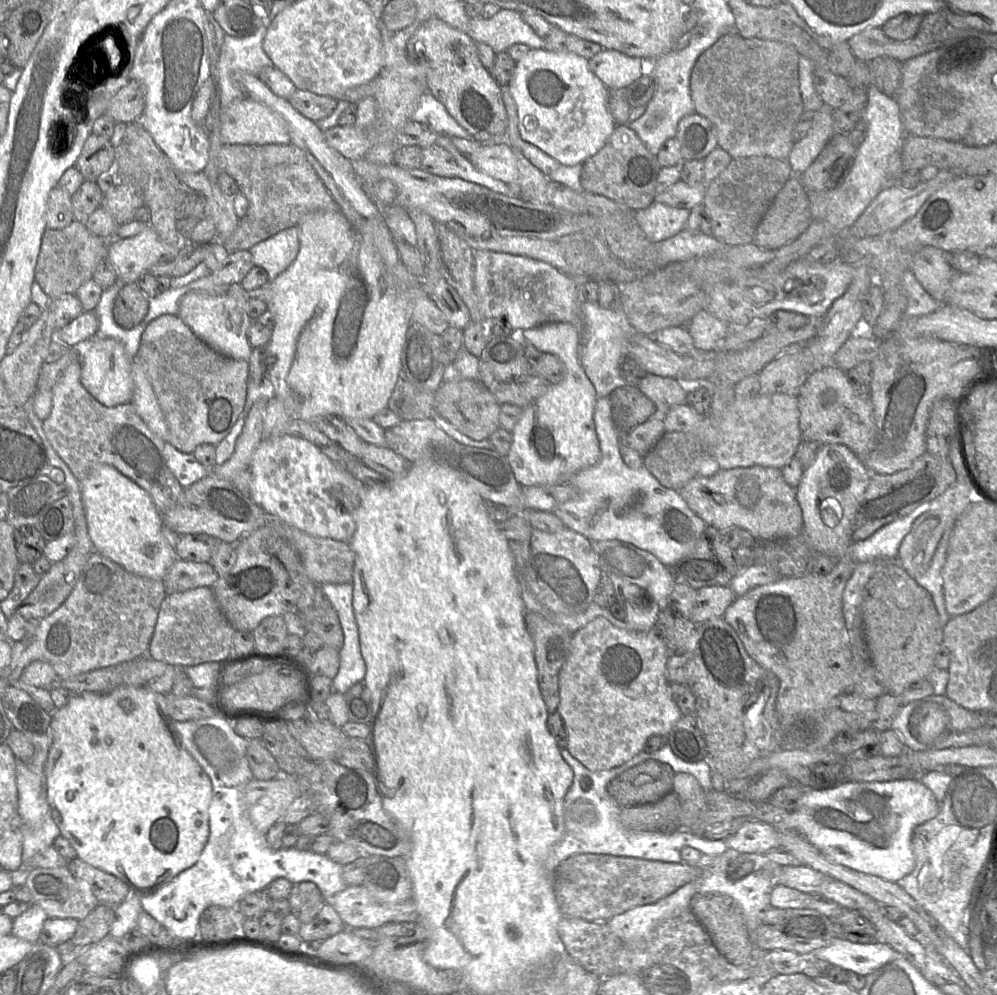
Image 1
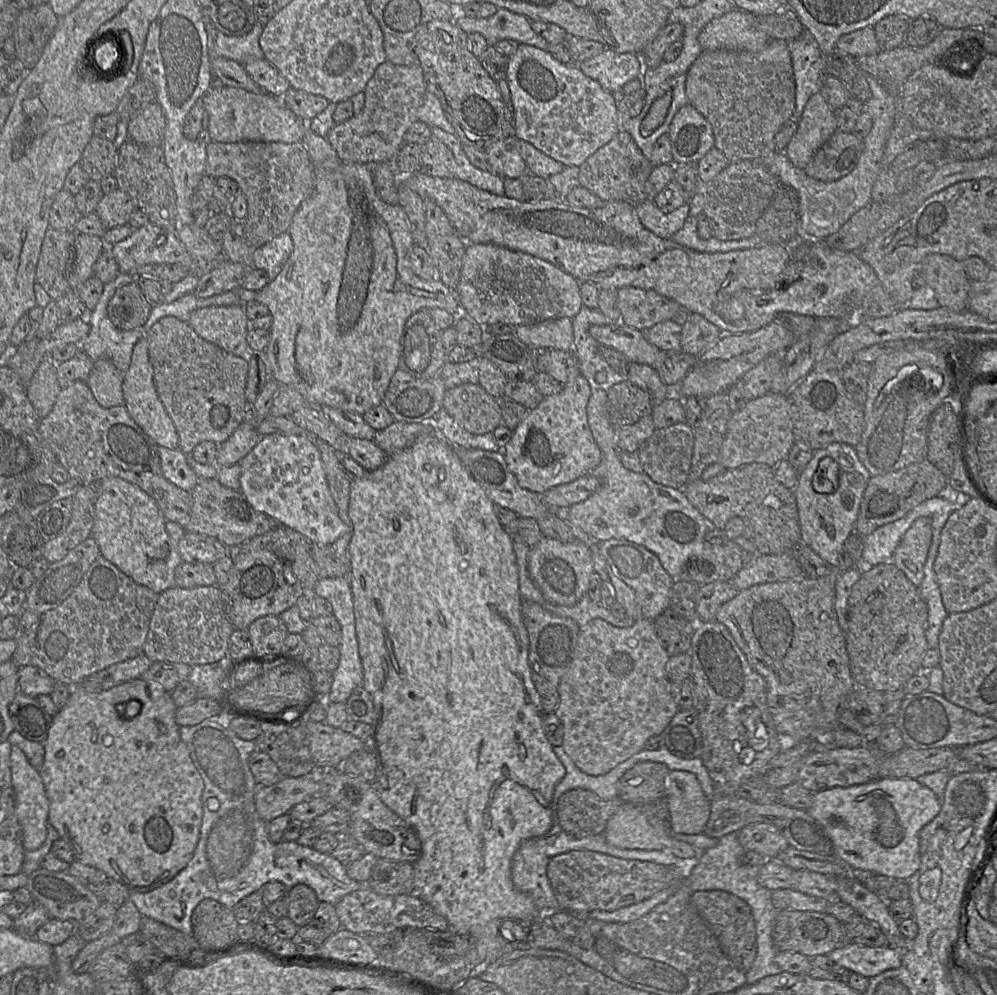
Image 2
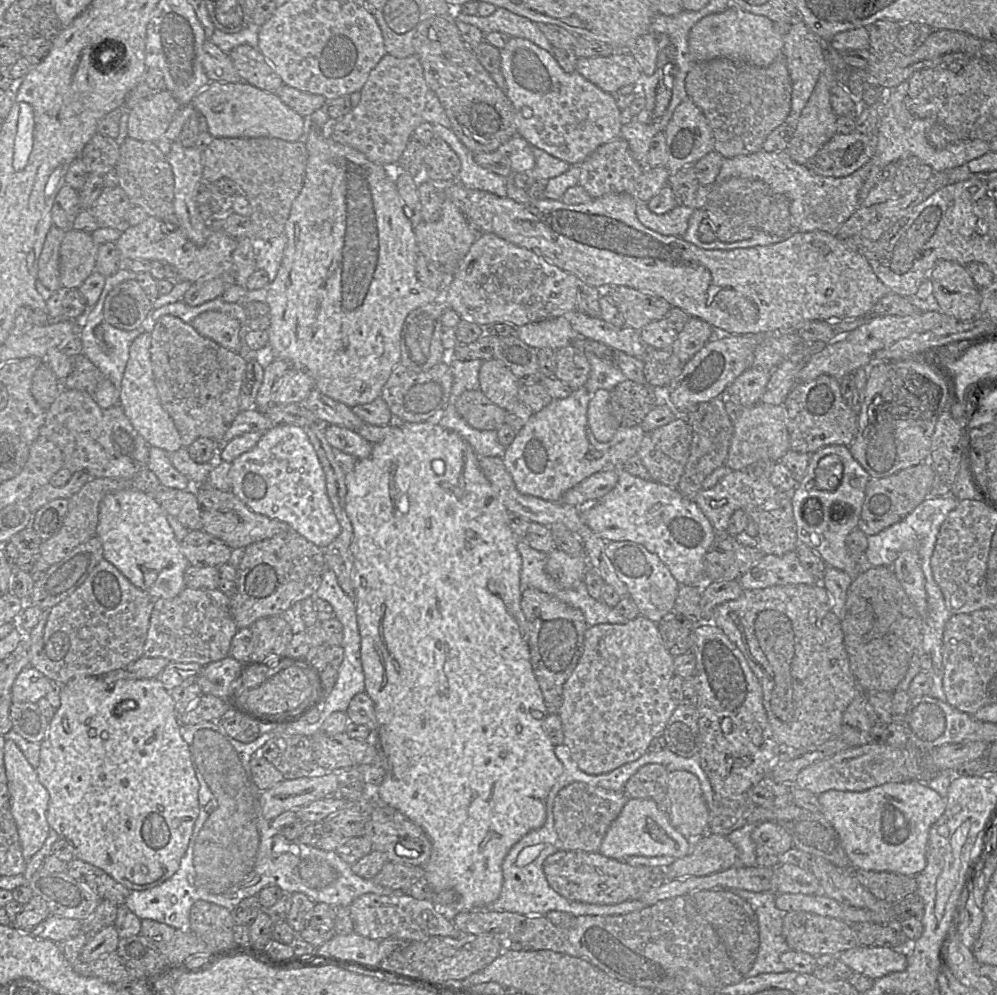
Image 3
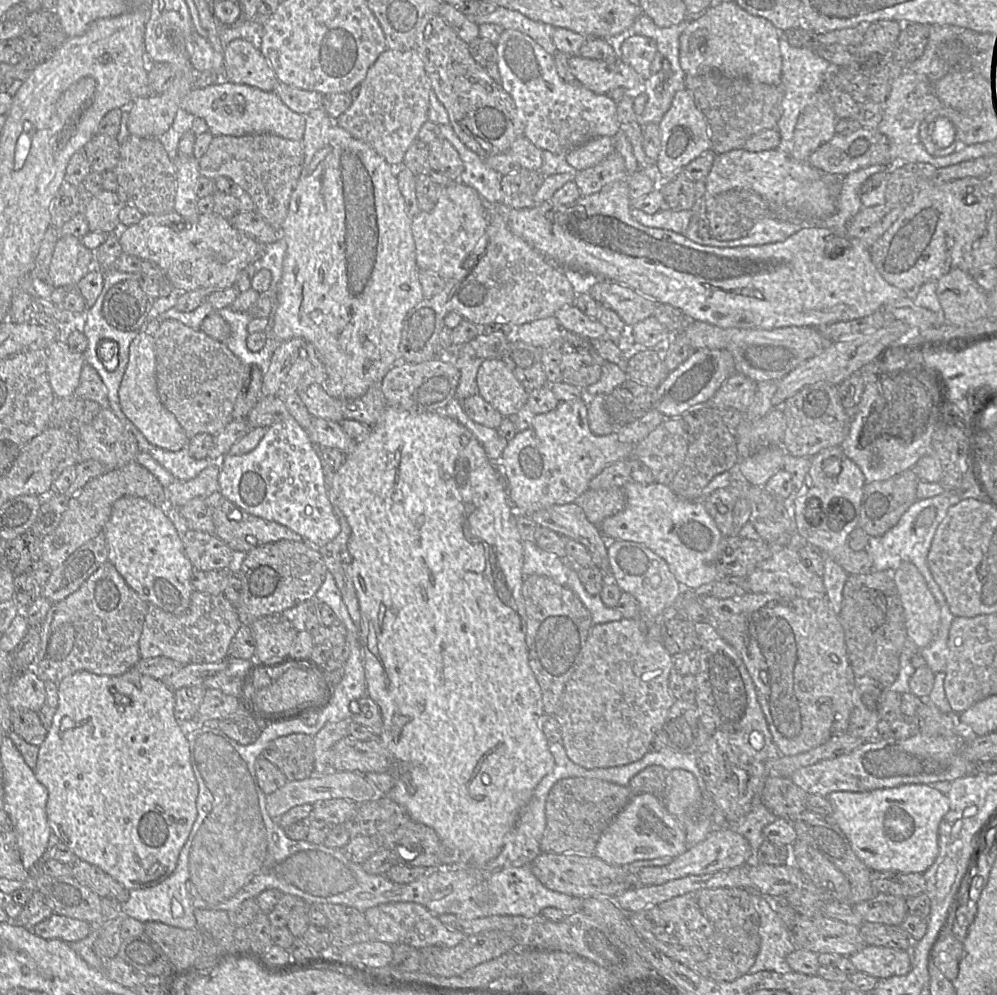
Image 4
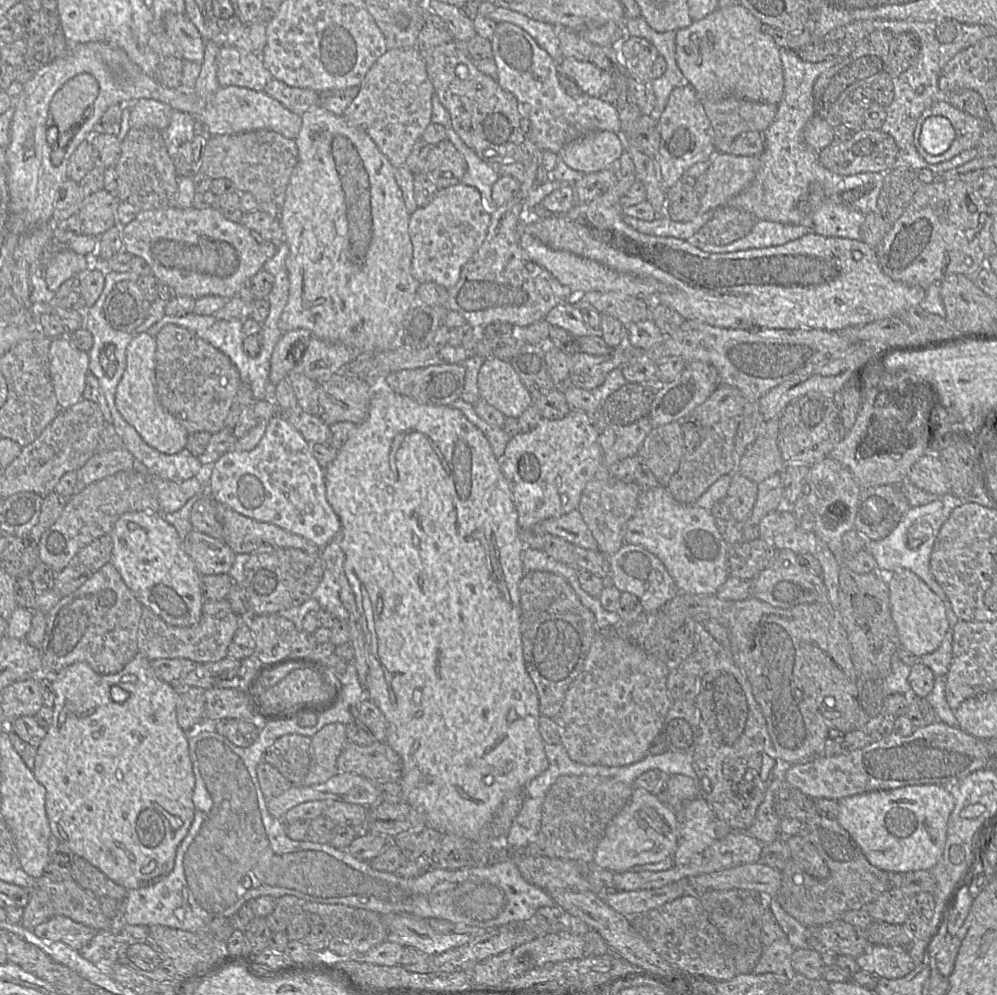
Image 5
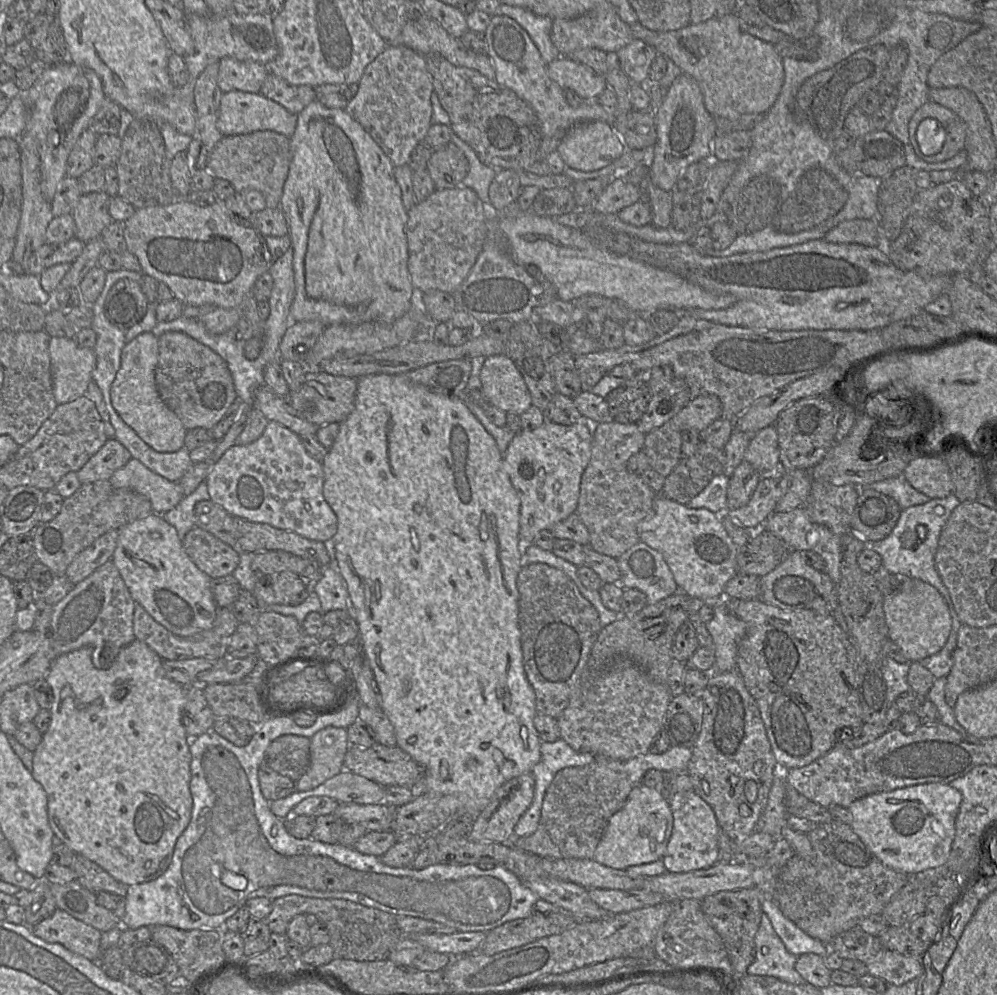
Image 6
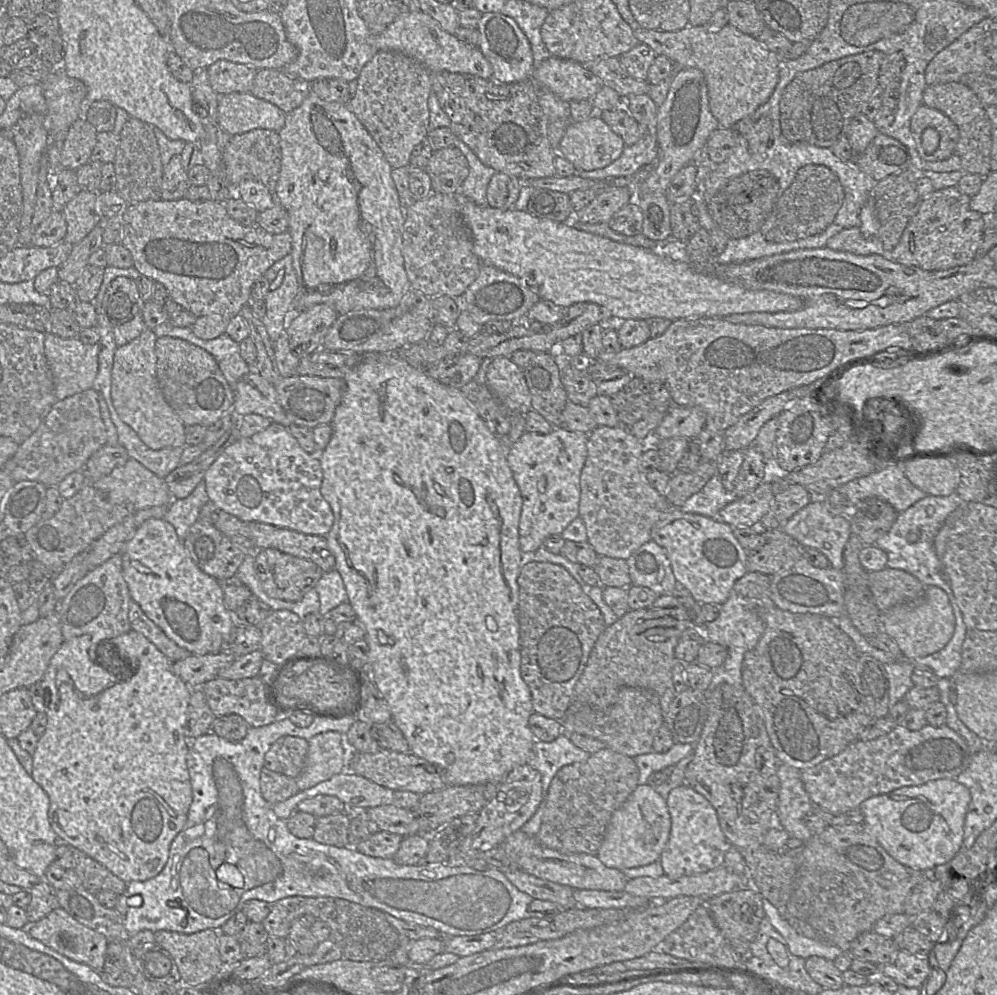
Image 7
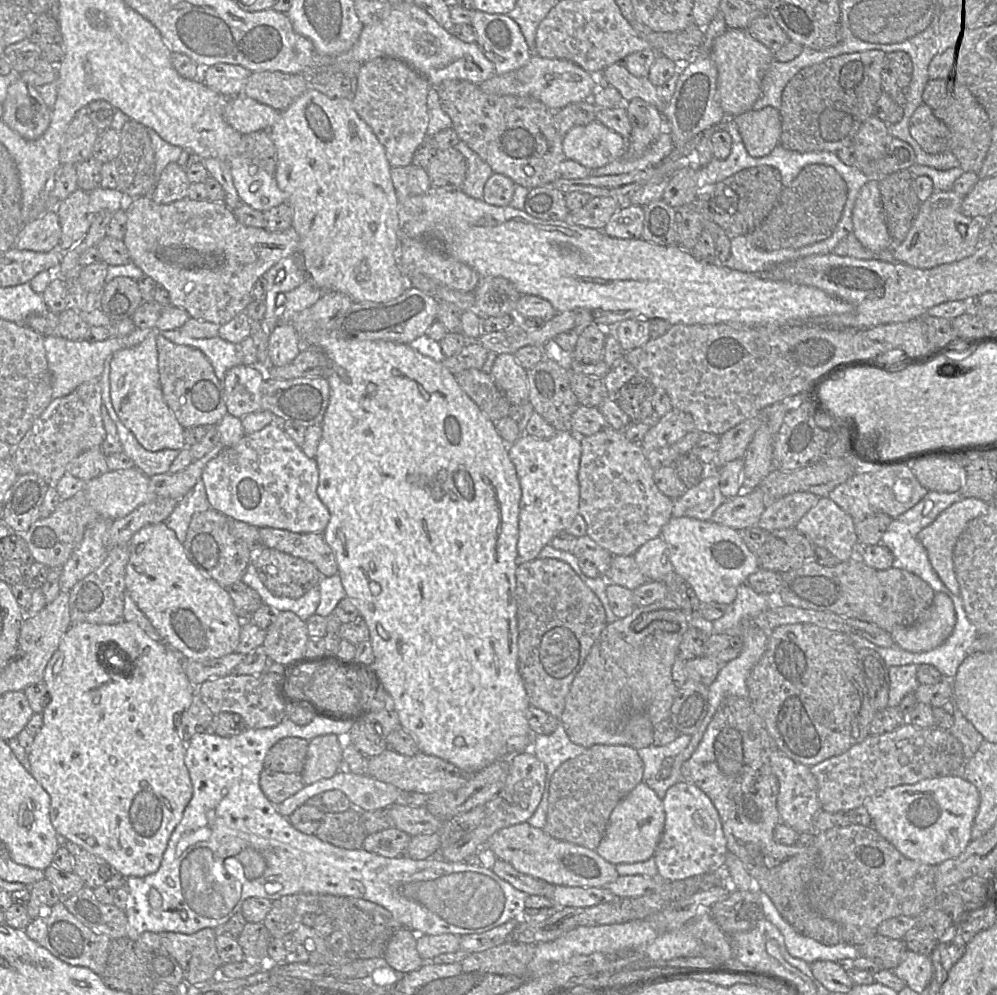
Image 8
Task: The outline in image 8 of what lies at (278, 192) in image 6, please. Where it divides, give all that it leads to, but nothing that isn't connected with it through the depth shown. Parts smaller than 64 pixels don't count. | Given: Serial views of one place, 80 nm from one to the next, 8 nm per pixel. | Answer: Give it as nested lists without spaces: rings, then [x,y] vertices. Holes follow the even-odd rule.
[[[269,130],[243,134],[239,152],[249,158],[254,165],[275,176],[277,169],[277,150]]]

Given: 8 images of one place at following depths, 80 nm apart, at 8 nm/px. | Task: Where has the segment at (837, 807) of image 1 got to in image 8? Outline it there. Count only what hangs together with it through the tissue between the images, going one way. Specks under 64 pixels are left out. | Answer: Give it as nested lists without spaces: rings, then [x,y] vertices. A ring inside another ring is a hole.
[[[943,776],[922,780],[916,784],[888,788],[867,798],[864,807],[871,819],[872,827],[890,842],[904,857],[928,865],[958,857],[971,842],[971,830],[980,805],[977,788],[959,776]]]

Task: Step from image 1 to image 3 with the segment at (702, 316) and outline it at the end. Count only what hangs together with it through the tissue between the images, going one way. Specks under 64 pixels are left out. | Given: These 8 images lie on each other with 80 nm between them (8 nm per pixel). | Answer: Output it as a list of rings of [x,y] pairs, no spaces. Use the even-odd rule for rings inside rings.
[[[691,317],[684,329],[678,333],[670,350],[686,363],[714,336],[715,330],[710,324],[700,318]]]

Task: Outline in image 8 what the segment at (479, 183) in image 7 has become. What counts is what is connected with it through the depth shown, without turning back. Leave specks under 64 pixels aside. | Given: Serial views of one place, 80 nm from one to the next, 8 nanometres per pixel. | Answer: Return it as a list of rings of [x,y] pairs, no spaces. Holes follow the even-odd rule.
[[[459,141],[455,148],[464,156],[467,163],[466,176],[460,190],[471,198],[481,200],[483,198],[484,185],[493,174],[493,171],[464,142]]]

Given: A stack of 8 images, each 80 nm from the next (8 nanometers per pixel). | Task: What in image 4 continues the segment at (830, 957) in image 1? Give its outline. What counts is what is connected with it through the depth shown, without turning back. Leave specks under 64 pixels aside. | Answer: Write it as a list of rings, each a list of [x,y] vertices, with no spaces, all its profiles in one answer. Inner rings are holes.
[[[866,945],[849,958],[858,972],[863,972],[876,979],[904,976],[912,968],[910,951],[886,947]]]

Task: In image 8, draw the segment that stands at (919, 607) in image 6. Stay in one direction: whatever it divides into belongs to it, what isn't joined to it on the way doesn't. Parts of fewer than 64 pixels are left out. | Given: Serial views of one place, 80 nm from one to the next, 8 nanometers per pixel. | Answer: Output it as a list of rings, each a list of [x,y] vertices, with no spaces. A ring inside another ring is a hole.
[[[935,592],[925,619],[912,626],[896,628],[890,635],[894,644],[908,652],[927,652],[947,640],[955,623],[956,615],[952,601],[946,594]]]

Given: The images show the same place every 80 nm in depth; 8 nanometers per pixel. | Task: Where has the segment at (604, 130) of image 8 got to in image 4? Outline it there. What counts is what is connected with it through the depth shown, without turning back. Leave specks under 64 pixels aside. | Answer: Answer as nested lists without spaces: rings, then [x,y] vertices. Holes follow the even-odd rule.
[[[596,137],[567,152],[565,159],[578,172],[599,164],[614,150],[614,137]]]

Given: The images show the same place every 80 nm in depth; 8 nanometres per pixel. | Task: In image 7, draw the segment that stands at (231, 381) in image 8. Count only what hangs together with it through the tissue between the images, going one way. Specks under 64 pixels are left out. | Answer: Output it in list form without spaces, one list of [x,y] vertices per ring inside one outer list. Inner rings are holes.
[[[254,367],[237,382],[234,393],[232,412],[237,417],[259,414],[285,427],[293,424],[279,402],[275,385]]]

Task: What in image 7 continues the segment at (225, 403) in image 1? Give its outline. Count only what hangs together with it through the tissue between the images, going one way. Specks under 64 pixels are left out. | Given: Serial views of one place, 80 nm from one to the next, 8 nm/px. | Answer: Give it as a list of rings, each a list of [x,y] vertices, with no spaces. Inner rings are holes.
[[[162,336],[155,345],[159,388],[183,424],[210,427],[233,410],[235,393],[209,352],[186,340]]]

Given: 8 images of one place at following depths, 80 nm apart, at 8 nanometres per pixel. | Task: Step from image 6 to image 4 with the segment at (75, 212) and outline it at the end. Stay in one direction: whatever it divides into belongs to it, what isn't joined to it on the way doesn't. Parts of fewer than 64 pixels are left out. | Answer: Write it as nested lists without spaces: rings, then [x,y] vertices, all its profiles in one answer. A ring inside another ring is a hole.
[[[102,190],[83,204],[84,213],[91,232],[110,234],[120,231],[119,213],[125,203],[117,192]]]

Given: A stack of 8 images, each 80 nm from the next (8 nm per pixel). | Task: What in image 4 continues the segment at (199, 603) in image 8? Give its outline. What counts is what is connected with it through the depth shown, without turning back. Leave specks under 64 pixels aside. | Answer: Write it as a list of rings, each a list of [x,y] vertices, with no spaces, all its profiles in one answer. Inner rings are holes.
[[[122,497],[113,504],[103,534],[107,542],[108,562],[115,566],[127,585],[142,600],[173,614],[181,614],[188,608],[191,594],[194,592],[191,583],[194,568],[185,553],[183,538],[179,536],[174,524],[168,518],[165,507],[155,506],[143,498]]]

